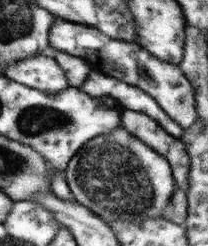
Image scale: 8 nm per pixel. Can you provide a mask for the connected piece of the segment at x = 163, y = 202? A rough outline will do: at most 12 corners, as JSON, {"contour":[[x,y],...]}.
{"contour":[[121,125],[62,173],[105,223],[168,218],[171,165]]}

